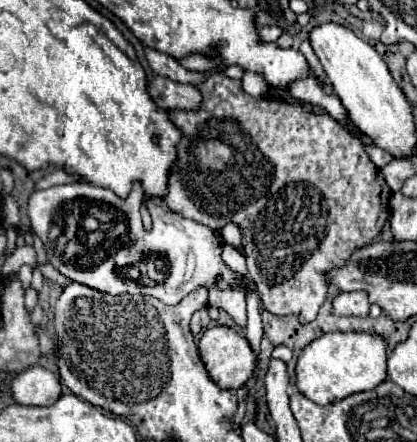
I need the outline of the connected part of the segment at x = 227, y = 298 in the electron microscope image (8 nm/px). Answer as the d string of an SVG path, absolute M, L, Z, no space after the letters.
M218 283L218 287L210 287L210 291L208 291L208 307L224 309L244 329L246 295L242 291L234 291L232 287L226 287L226 283Z

